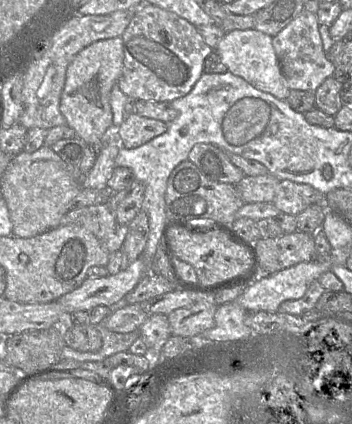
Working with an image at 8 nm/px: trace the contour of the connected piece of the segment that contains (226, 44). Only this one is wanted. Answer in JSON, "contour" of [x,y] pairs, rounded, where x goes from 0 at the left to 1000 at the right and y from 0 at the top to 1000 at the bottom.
{"contour":[[[722,66],[642,75],[608,118],[648,167],[699,189],[719,205],[813,236],[827,212],[798,170],[773,104],[773,87]]]}

